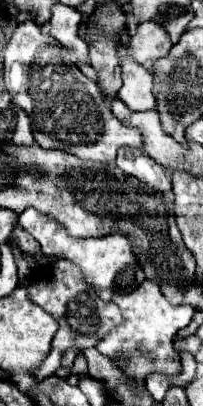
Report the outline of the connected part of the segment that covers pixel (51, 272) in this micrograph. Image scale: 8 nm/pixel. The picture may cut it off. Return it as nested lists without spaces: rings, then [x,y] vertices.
[[[70,260],[52,262],[50,266],[44,266],[44,276],[36,278],[30,286],[30,298],[38,306],[42,306],[48,314],[52,314],[58,322],[58,334],[52,340],[52,350],[48,358],[40,364],[40,370],[36,370],[36,378],[48,378],[62,366],[64,350],[68,348],[92,348],[96,342],[100,342],[110,330],[114,330],[122,322],[122,312],[114,302],[104,302],[98,298],[96,290],[88,280],[84,278],[84,272],[78,264]]]

